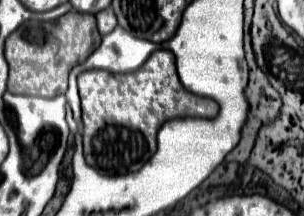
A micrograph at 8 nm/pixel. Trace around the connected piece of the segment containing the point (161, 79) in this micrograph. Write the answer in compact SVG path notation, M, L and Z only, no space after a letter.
M158 49L148 61L134 73L108 73L108 71L82 71L78 77L78 89L82 99L82 121L84 121L84 157L90 167L104 175L126 175L142 169L142 165L156 153L156 133L168 121L176 117L216 117L218 103L206 97L198 97L184 91L178 73L176 59L170 51Z

